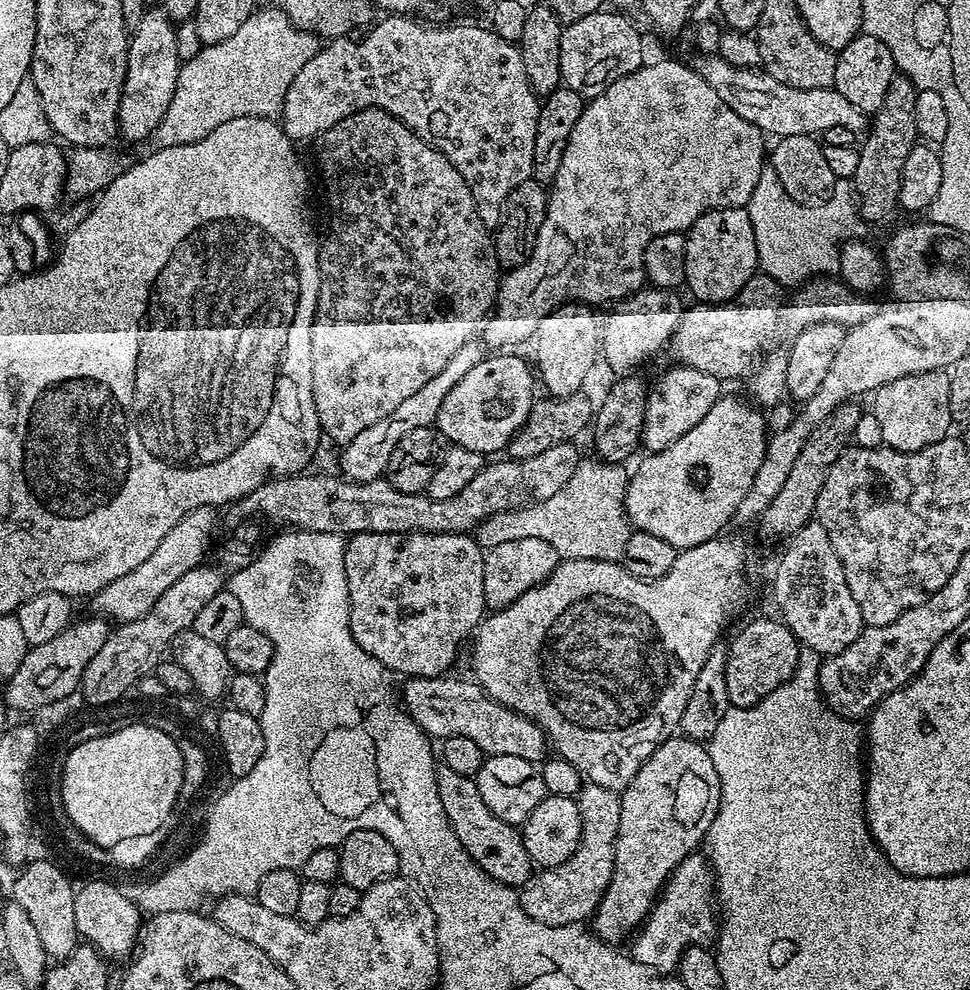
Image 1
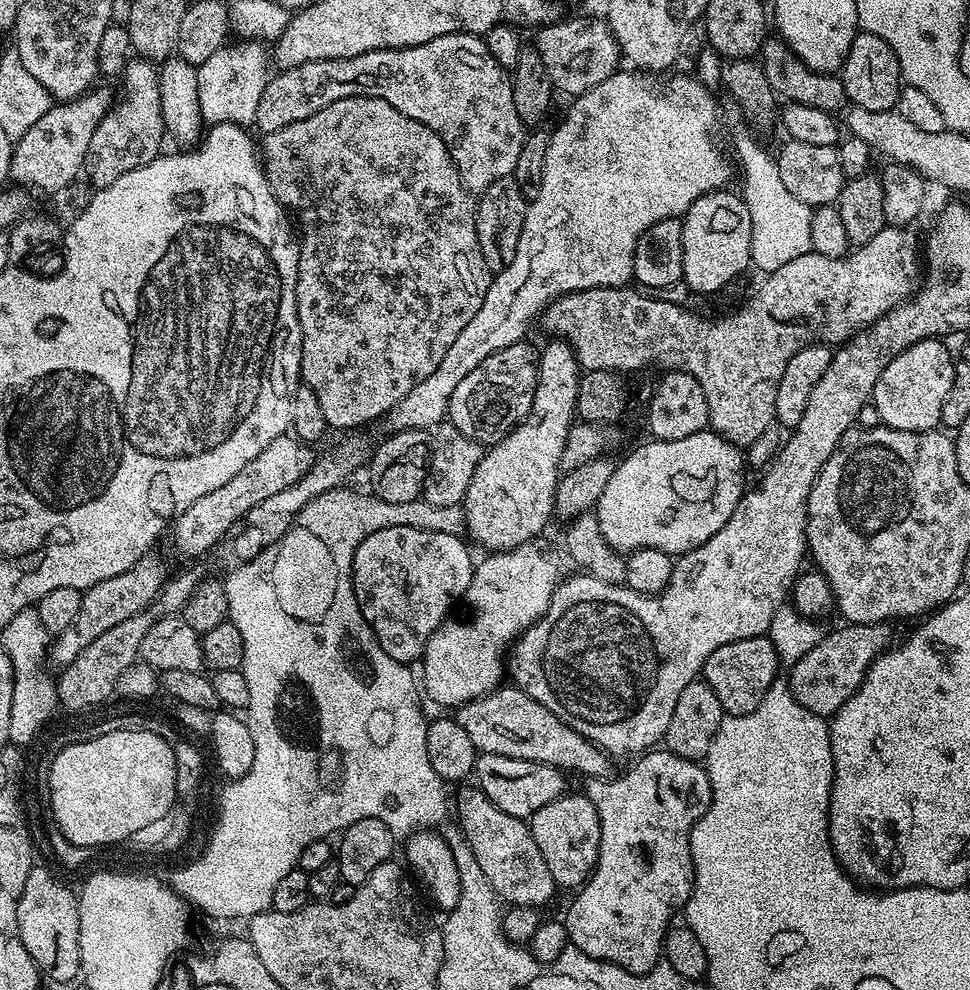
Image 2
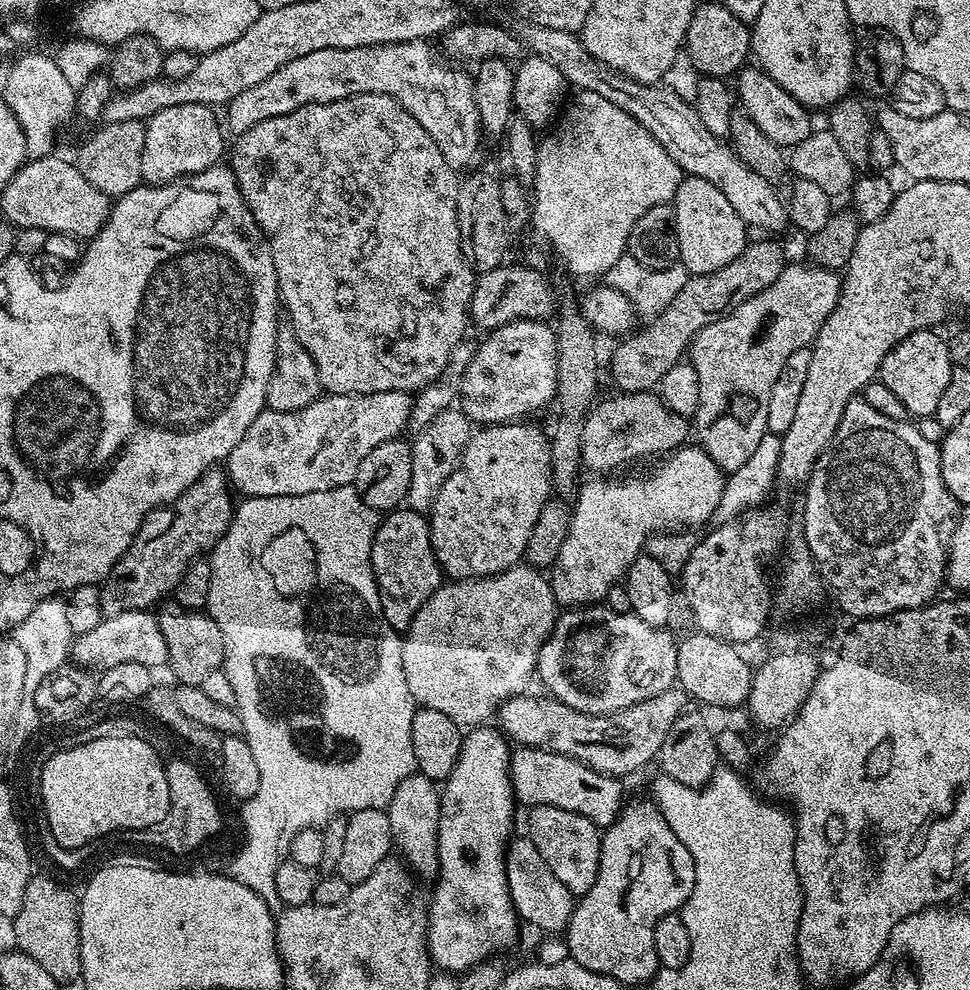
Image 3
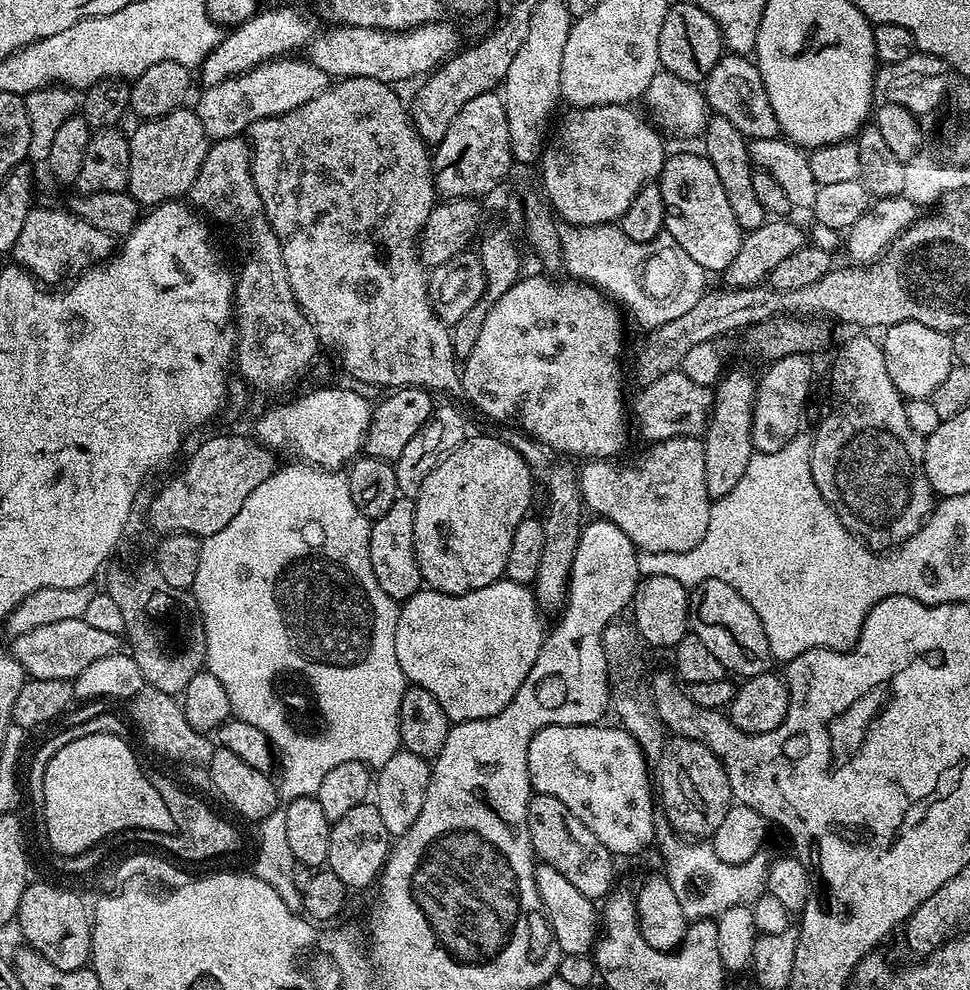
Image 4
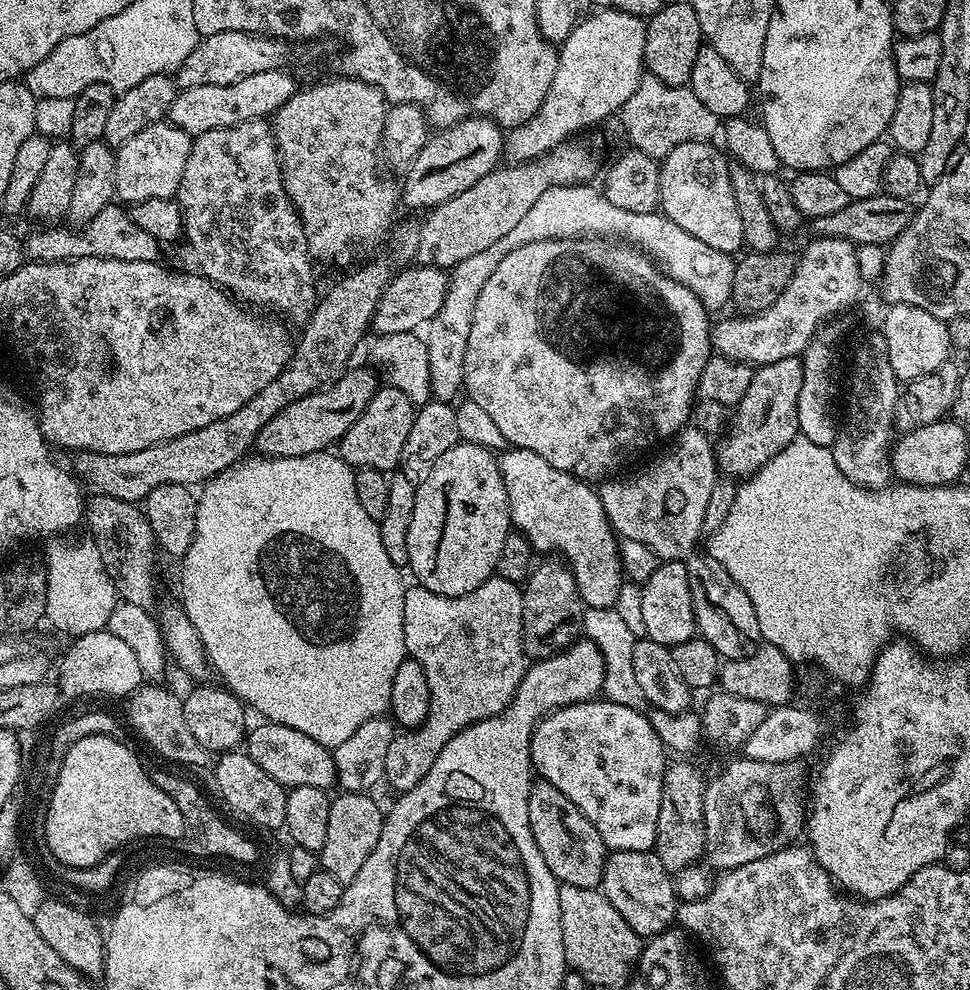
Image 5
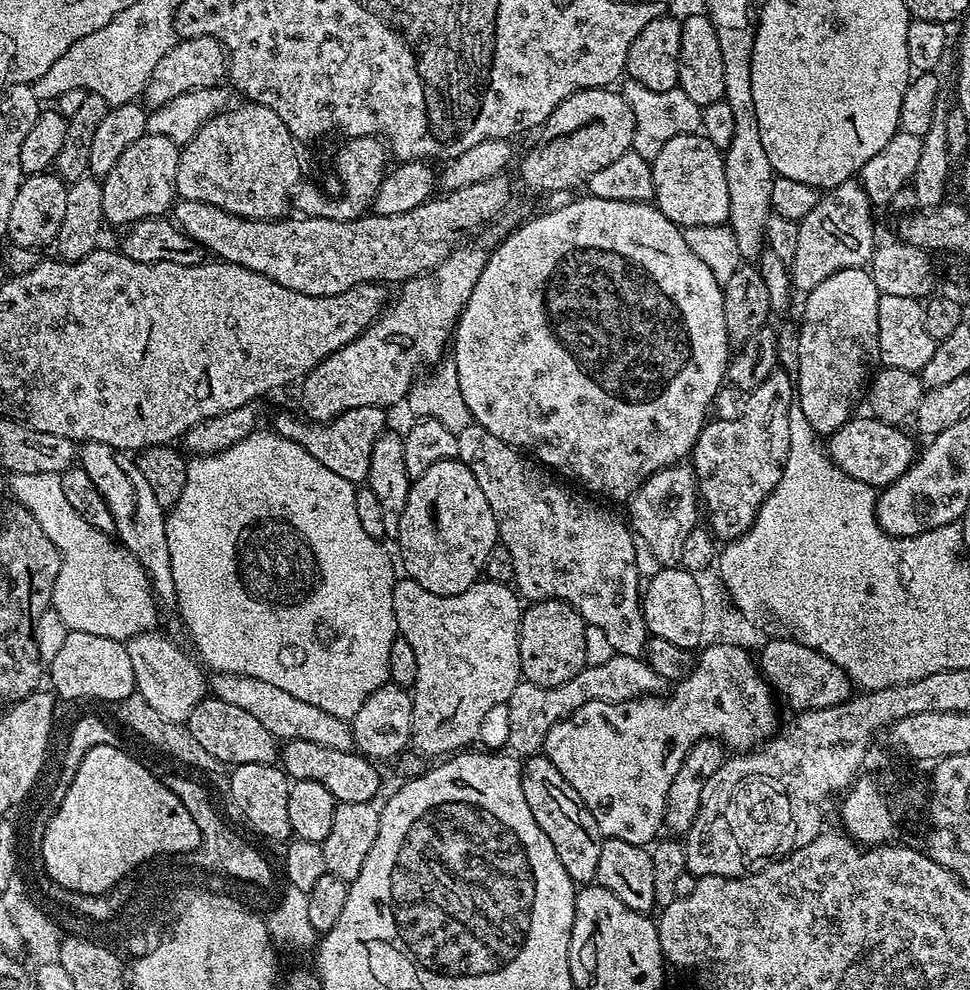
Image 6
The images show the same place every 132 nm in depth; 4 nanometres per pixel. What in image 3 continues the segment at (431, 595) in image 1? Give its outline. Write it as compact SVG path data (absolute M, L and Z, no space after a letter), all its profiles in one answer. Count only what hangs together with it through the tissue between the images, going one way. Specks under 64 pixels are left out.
M401 506L385 515L383 519L376 525L376 533L374 534L374 542L372 543L372 573L376 579L378 586L378 594L382 602L382 614L386 618L386 622L390 622L390 626L397 630L406 630L410 626L410 622L414 618L414 614L418 614L418 610L422 610L424 603L430 598L430 594L434 594L442 583L442 573L440 570L440 563L436 557L436 551L432 545L432 535L428 529L428 516L423 512L416 512L410 507Z

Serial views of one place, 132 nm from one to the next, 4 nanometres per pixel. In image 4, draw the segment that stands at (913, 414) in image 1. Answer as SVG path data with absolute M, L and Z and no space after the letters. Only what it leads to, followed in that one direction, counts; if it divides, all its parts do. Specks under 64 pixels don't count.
M903 320L883 329L882 347L886 358L886 374L890 374L890 382L894 382L901 396L909 401L927 401L954 366L951 335L930 326L922 326L922 322Z

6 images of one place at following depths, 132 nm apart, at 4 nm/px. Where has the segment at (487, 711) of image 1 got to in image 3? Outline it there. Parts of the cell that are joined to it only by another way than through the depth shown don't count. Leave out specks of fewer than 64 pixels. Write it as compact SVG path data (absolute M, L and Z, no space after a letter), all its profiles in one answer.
M679 686L605 716L575 712L561 700L532 695L515 696L500 707L498 727L513 745L557 752L617 778L646 767L651 760L653 763L660 755L664 736L670 734L670 726L690 708L690 697Z

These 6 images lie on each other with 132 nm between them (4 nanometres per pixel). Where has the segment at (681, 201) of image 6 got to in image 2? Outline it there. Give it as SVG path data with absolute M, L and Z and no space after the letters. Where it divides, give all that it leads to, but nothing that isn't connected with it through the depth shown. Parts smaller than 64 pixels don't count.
M729 190L707 192L688 207L682 217L682 270L683 283L687 284L689 293L718 292L731 280L736 280L752 264L752 223L748 208L739 195Z

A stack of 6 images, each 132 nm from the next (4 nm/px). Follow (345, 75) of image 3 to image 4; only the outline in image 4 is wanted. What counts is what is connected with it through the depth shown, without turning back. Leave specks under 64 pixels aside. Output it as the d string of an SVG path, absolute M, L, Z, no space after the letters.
M277 58L270 60L266 64L259 64L249 72L243 72L240 76L229 76L226 82L218 82L218 86L210 86L201 91L201 96L197 95L194 100L194 111L198 122L202 122L202 130L207 134L209 141L225 140L247 133L248 127L262 118L270 118L278 114L286 114L290 110L298 110L298 106L310 102L310 98L318 98L330 86L330 77L318 66L314 66L306 58L292 60L296 58Z

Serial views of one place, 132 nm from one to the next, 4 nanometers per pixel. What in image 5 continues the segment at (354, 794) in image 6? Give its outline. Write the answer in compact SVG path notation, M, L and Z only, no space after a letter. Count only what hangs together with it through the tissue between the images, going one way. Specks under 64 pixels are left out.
M271 722L259 723L247 729L242 748L250 758L254 758L255 764L261 770L266 770L266 774L274 778L274 782L287 789L318 786L328 790L336 784L336 767L329 748L314 742L310 734L302 734L302 730L294 730L290 726Z

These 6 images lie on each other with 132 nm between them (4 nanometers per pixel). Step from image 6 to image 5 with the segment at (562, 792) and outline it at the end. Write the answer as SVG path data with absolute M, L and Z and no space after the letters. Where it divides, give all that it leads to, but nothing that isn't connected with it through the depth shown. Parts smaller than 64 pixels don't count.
M536 778L530 790L528 813L534 842L538 842L538 850L542 850L542 858L546 858L546 866L550 866L554 878L561 884L599 889L604 883L606 849L598 830L590 826L582 810L578 810L558 786Z

